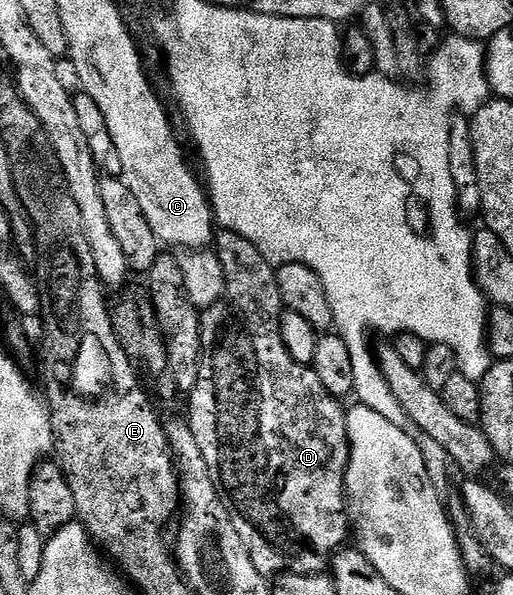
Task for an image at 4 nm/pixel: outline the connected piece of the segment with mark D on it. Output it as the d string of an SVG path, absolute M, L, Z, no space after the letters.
M221 230L216 235L215 253L223 264L225 297L215 303L210 310L201 314L201 367L199 368L199 380L195 384L192 394L187 398L189 427L195 436L195 444L199 444L220 489L227 495L228 501L232 503L235 510L235 505L237 505L238 511L236 510L236 513L238 515L241 513L249 521L235 521L235 530L239 532L239 538L243 540L243 544L251 556L251 564L255 564L255 568L259 568L259 572L266 576L324 574L330 569L330 556L336 554L346 545L345 537L350 537L351 534L351 523L345 497L345 473L349 467L346 407L335 396L331 396L331 392L327 392L327 388L323 388L319 376L315 376L312 365L297 363L284 346L281 335L283 303L277 283L277 271L273 263L265 259L263 252L259 252L259 248L255 248L255 244L251 244L251 240L243 240L243 236L230 230Z

